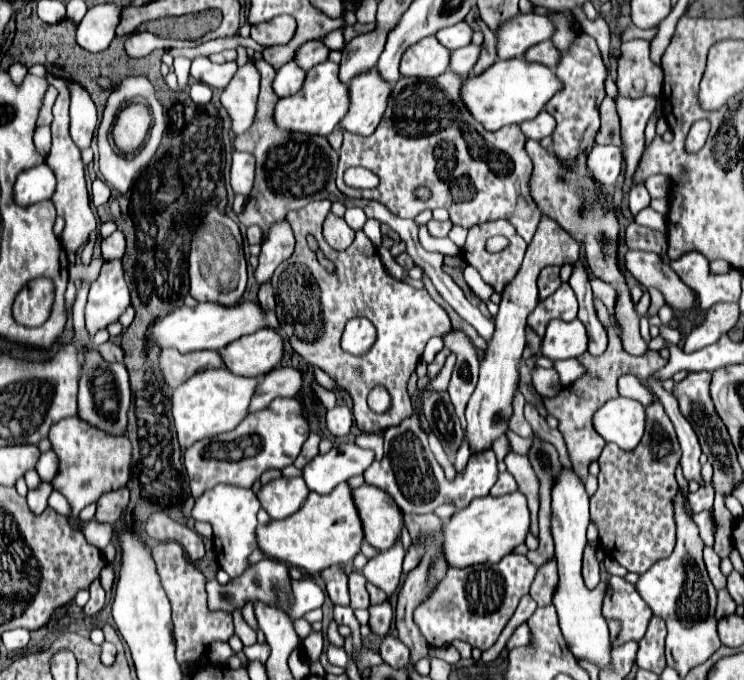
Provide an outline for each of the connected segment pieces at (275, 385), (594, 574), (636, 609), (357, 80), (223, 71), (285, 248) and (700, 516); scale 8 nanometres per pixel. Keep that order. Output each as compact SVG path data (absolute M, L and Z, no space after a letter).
M275 368L261 378L259 388L251 400L251 412L265 408L275 396L297 396L303 388L303 376L295 368Z
M587 546L583 556L583 578L587 588L595 588L599 584L599 560L597 560L597 548Z
M611 576L603 602L603 616L621 624L619 636L613 644L613 648L618 648L630 640L639 642L645 636L653 612L643 598L639 598L633 584Z
M377 66L367 72L357 74L351 82L351 108L343 118L343 128L357 132L359 136L369 136L379 126L383 112L387 110L387 100L393 92L393 84L387 82Z
M197 56L191 62L191 76L213 88L225 88L229 84L229 80L235 76L235 72L237 72L235 62L213 64L207 56Z
M279 220L269 228L267 240L261 244L261 254L259 254L259 266L255 270L257 284L263 284L269 280L275 272L275 268L291 258L295 252L295 234L291 230L291 224L287 220Z
M709 511L693 514L692 519L699 529L699 535L706 546L714 544L714 523Z

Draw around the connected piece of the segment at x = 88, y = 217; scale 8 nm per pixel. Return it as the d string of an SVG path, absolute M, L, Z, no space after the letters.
M47 76L47 82L53 84L59 92L57 102L53 106L53 124L51 124L51 132L53 132L53 148L49 152L49 156L45 158L45 162L49 164L49 168L55 172L57 176L57 190L53 194L53 204L57 208L57 214L63 216L65 220L65 228L61 234L61 242L69 252L77 252L89 238L89 232L97 228L97 216L89 206L89 192L85 186L85 174L83 174L83 162L81 162L81 152L79 148L73 144L73 138L69 134L69 102L71 102L71 84L63 78L57 76Z

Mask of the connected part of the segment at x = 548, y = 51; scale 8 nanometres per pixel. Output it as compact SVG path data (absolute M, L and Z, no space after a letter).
M547 40L547 42L543 42L543 44L537 44L535 48L529 48L527 54L525 54L527 60L545 64L545 66L549 66L551 70L557 68L557 64L559 64L559 60L561 60L559 56L561 56L561 50L555 48L551 40Z

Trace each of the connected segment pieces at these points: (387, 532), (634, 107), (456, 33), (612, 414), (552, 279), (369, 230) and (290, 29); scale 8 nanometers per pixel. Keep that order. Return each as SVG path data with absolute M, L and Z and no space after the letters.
M377 486L355 488L355 504L359 504L359 516L363 516L365 540L377 550L389 550L401 536L403 512L395 500Z
M617 96L617 112L621 118L621 136L623 136L623 154L625 154L625 178L629 180L633 172L637 170L637 164L641 160L643 148L645 148L645 126L651 118L651 114L660 97L643 96L637 99Z
M455 24L451 28L445 28L443 32L437 32L435 34L439 38L439 42L445 46L445 48L451 48L451 50L457 50L457 48L463 48L467 44L471 44L471 36L473 36L473 30L469 28L469 24Z
M619 396L599 408L593 424L605 442L613 442L623 450L633 450L643 438L645 420L647 416L643 404Z
M547 266L547 268L543 268L541 274L539 274L539 280L537 280L539 298L551 296L557 290L559 284L561 284L561 280L559 280L559 266Z
M369 218L369 220L365 222L365 226L363 226L363 232L371 238L371 242L373 242L375 246L381 246L381 224L379 224L379 220Z
M277 16L269 22L251 26L251 38L261 46L287 44L295 34L295 20L291 16Z

